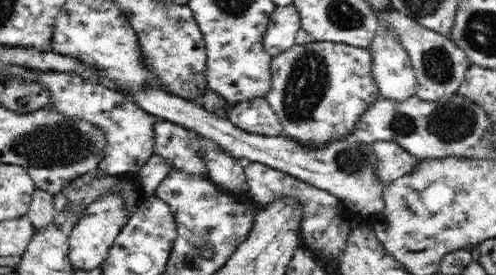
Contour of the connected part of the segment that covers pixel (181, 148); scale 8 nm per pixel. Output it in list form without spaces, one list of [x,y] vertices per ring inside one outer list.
[[[157,118],[155,123],[156,141],[153,151],[172,160],[176,169],[208,177],[204,163],[196,152],[196,133],[181,125]]]

